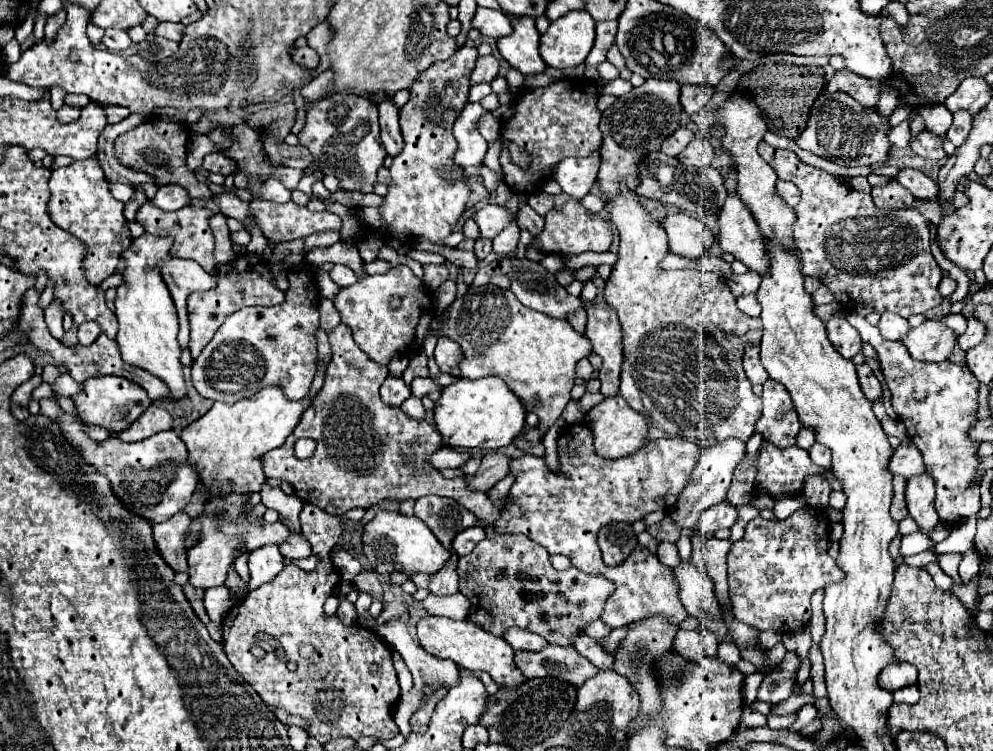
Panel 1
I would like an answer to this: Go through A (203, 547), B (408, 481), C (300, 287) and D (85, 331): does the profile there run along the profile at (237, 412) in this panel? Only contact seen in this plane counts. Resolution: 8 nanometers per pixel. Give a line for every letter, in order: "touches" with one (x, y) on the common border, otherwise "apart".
A: touches (241, 491)
B: touches (284, 440)
C: touches (262, 388)
D: apart

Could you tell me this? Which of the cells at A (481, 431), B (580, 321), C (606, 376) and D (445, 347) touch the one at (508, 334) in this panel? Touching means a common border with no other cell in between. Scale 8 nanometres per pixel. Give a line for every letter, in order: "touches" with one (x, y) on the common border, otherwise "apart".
A: touches (504, 381)
B: touches (574, 328)
C: touches (589, 342)
D: touches (461, 353)

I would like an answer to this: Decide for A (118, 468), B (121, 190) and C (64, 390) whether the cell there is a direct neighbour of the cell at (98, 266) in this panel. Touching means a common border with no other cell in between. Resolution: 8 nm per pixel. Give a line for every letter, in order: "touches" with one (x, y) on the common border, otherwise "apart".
A: apart
B: touches (114, 196)
C: apart

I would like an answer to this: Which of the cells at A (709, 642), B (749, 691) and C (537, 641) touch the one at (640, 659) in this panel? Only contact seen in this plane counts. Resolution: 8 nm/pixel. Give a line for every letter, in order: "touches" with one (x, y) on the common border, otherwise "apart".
A: touches (674, 637)
B: apart
C: apart

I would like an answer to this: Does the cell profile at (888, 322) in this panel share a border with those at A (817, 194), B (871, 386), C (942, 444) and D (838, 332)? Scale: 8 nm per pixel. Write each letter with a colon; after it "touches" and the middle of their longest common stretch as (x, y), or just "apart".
A: touches (894, 313)
B: apart
C: touches (887, 339)
D: apart

